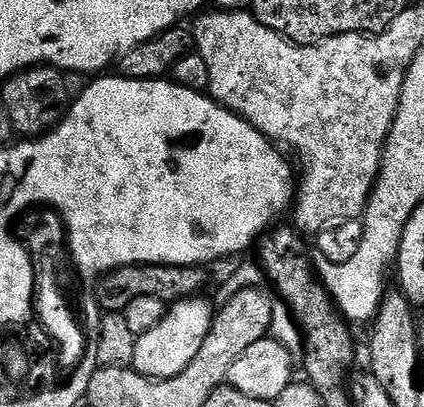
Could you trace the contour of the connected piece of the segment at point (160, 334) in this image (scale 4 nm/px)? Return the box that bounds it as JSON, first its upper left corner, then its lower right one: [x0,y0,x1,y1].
[131,299,213,380]

